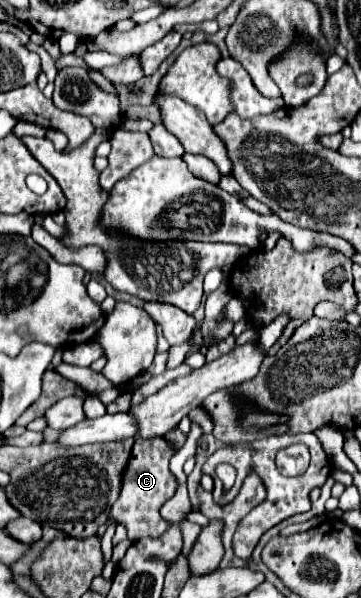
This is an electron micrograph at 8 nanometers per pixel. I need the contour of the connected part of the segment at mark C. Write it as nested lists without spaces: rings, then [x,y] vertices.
[[[164,437],[136,439],[134,443],[132,457],[124,473],[120,497],[112,507],[112,517],[128,529],[130,541],[138,541],[142,537],[160,537],[166,531],[166,521],[160,515],[160,507],[164,505],[164,501],[174,497],[178,487],[176,477],[168,469],[172,455],[174,455],[174,449]]]

